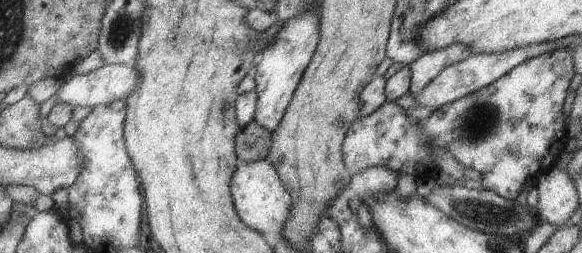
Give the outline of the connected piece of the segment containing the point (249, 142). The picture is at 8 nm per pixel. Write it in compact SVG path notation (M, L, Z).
M255 121L241 127L235 136L236 155L240 162L267 159L272 147L272 133Z

